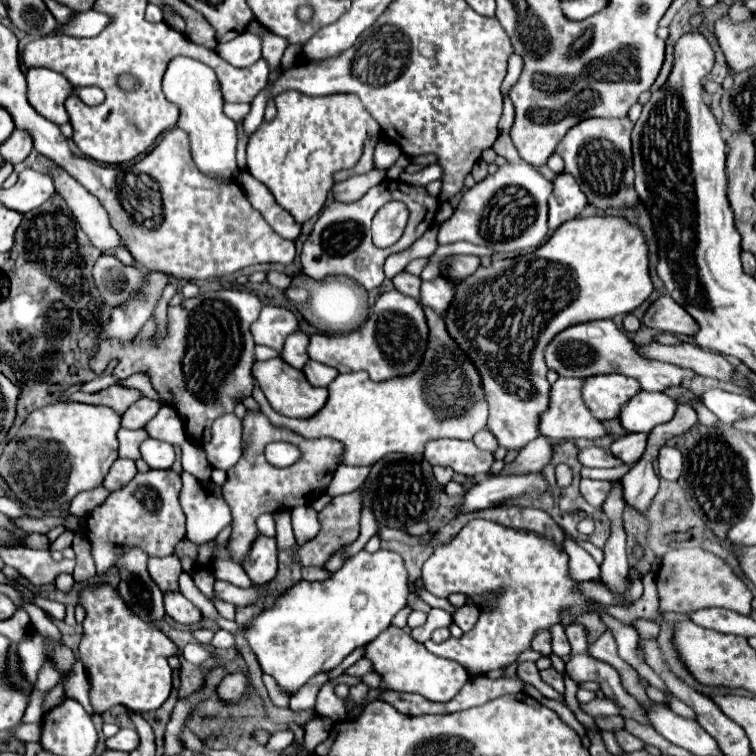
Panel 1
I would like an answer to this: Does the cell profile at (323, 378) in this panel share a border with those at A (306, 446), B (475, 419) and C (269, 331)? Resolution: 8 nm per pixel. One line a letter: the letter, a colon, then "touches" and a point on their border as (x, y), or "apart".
A: apart
B: touches (333, 379)
C: apart

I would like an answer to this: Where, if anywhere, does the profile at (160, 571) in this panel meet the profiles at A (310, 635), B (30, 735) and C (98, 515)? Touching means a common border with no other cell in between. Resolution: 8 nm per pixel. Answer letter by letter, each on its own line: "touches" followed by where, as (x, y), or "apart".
A: touches (178, 582)
B: apart
C: touches (161, 558)

